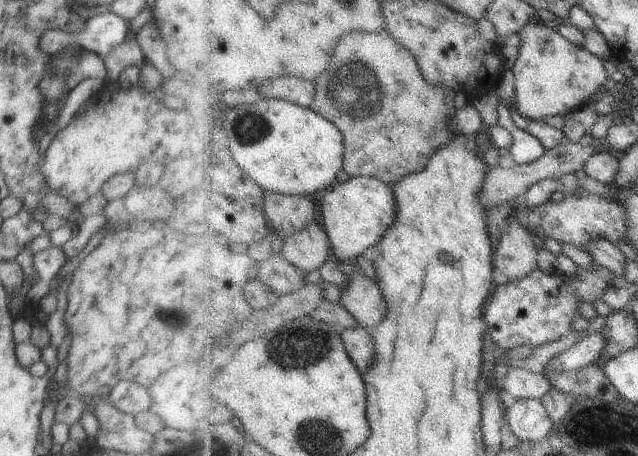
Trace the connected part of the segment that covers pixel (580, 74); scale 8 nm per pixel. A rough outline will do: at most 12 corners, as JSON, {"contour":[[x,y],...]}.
{"contour":[[536,16],[518,35],[518,111],[584,109],[605,59]]}

